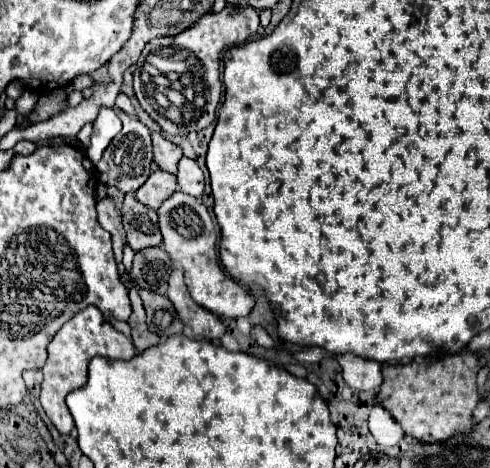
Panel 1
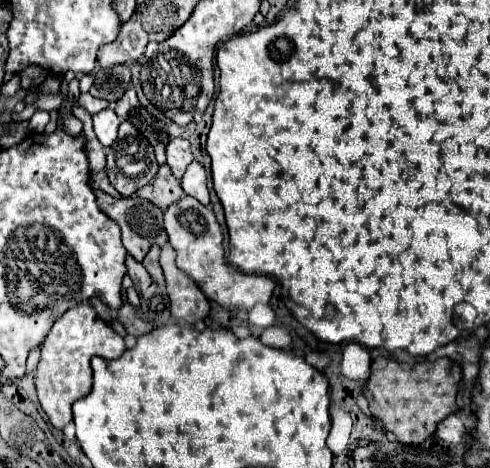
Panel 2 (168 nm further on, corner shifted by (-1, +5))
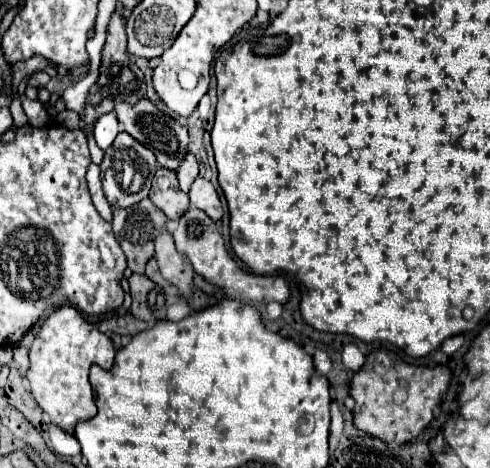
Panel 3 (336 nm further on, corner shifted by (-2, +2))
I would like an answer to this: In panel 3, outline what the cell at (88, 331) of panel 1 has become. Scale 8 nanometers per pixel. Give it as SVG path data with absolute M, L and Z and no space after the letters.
M64 304L58 306L42 324L38 336L30 346L30 366L24 378L30 382L30 392L38 406L50 416L50 420L66 432L74 432L76 422L94 418L96 402L94 390L88 382L90 366L97 364L109 370L114 363L112 340L102 334L94 324L82 318L82 314Z

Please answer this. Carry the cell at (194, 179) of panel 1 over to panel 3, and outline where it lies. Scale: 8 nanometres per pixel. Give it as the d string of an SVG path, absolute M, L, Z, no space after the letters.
M198 176L190 188L190 204L202 212L208 214L208 218L212 218L214 222L218 222L222 218L222 202L220 196L216 192L216 188L210 184L210 180Z

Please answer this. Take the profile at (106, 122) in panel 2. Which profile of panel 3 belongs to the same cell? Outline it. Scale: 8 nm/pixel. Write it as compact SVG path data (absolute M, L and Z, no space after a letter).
M108 112L108 114L102 114L96 124L94 124L94 138L96 138L96 144L106 150L112 146L114 138L118 134L118 122L116 122L116 116L114 112Z

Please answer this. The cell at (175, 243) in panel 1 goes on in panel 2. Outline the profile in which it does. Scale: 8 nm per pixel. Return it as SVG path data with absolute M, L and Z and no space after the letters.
M183 195L165 211L165 231L169 235L171 247L177 251L177 267L197 283L197 287L205 293L207 299L219 303L225 309L243 311L251 311L255 305L269 301L275 289L271 277L243 275L241 271L231 271L225 265L223 233L215 219L215 213L209 207L201 205L189 195Z

